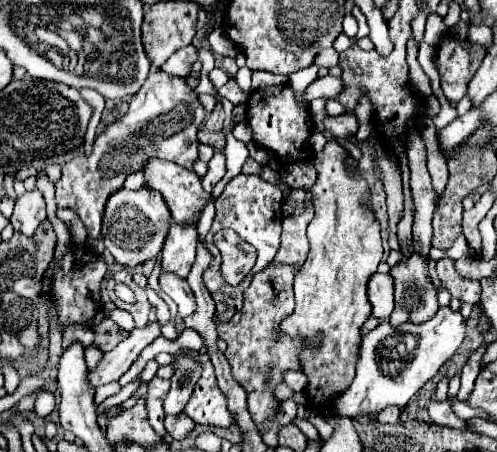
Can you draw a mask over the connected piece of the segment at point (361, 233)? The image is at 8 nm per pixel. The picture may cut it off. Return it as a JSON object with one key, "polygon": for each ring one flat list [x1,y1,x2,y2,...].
{"polygon":[[328,142,326,148,312,158,314,168,318,170,318,180,310,188,316,196,316,216,308,226,310,254,294,280,296,310,280,322,280,334,292,338,300,336,306,340,322,334,318,348,306,346,298,356,302,372,308,376,304,394,312,412,330,410,336,398,346,392,354,380,360,328,370,318,366,284,382,260,380,224,366,208,370,198,368,184,358,172,352,176,346,174,346,156,348,152,342,146]]}

